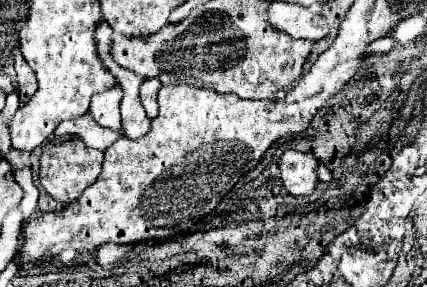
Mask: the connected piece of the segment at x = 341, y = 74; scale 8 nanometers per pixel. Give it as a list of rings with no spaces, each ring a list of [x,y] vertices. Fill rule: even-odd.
[[[345,16],[341,22],[339,34],[335,42],[319,56],[319,60],[311,66],[309,72],[301,76],[301,80],[283,96],[275,100],[241,100],[231,94],[217,94],[205,88],[195,88],[187,84],[169,84],[159,90],[159,114],[151,124],[149,134],[143,140],[121,138],[113,146],[105,150],[103,170],[97,180],[87,186],[85,192],[75,202],[65,204],[55,212],[33,212],[31,218],[25,220],[25,240],[19,248],[19,266],[27,268],[49,254],[49,258],[59,256],[63,250],[95,250],[105,242],[115,244],[135,244],[149,240],[155,232],[163,232],[159,224],[163,224],[163,216],[171,218],[171,212],[183,212],[185,230],[191,228],[191,220],[195,216],[207,216],[215,210],[219,200],[237,184],[237,180],[249,172],[265,154],[265,150],[277,142],[279,138],[301,134],[311,122],[317,108],[321,108],[343,84],[347,84],[361,56],[369,50],[367,46],[387,36],[387,32],[379,32],[379,28],[371,28],[371,24],[363,24],[363,16]]]

